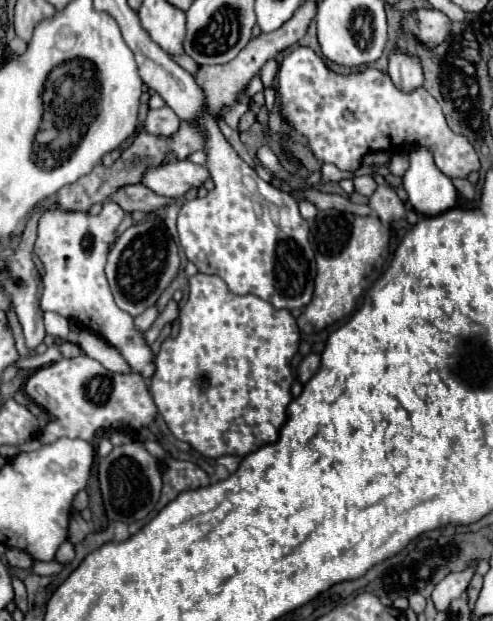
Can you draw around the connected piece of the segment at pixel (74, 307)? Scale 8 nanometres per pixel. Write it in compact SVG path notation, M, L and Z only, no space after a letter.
M107 200L103 204L103 210L93 216L89 212L69 212L69 210L45 210L39 216L39 224L37 224L37 240L35 240L35 254L39 256L39 260L43 262L45 274L43 274L43 294L41 294L41 310L43 312L57 312L65 318L73 318L77 322L81 322L87 330L101 334L111 346L115 346L121 356L127 360L129 368L133 372L139 372L143 378L151 378L155 372L155 354L151 352L151 346L147 344L145 336L141 330L137 330L133 316L129 316L127 312L119 310L113 294L109 290L107 278L105 278L105 262L107 262L107 254L117 238L117 226L121 224L125 212L121 210L121 206L117 206L115 202Z

